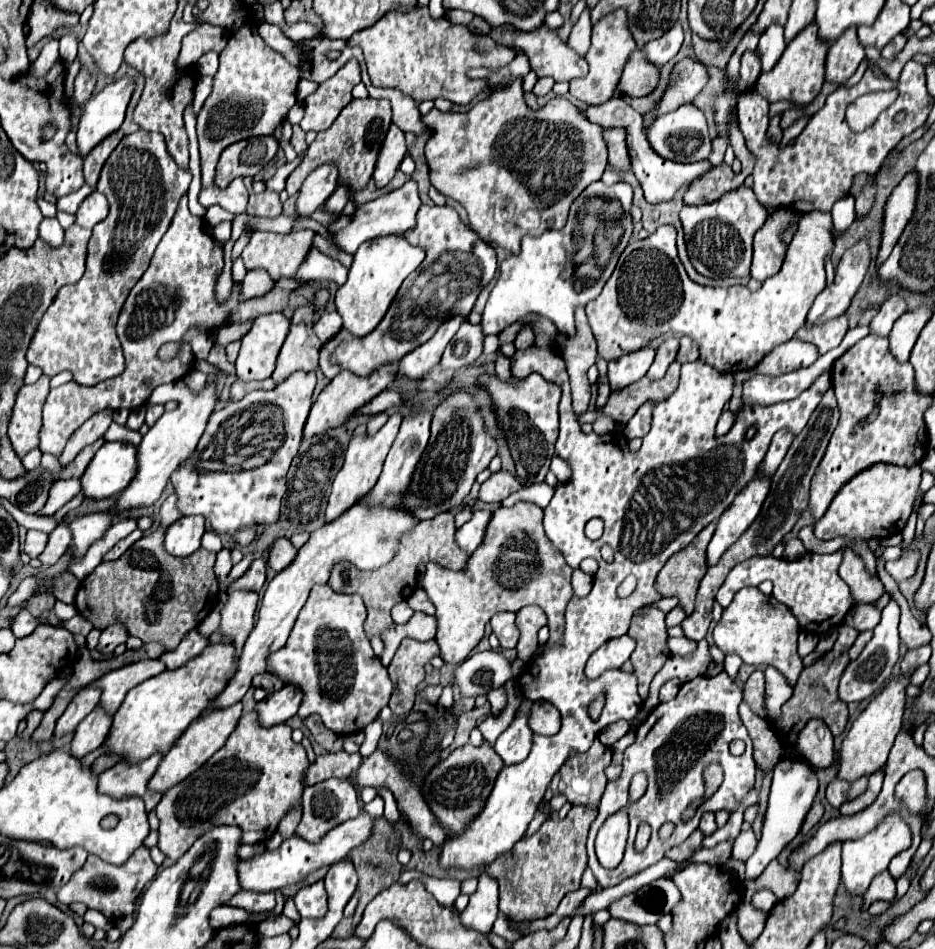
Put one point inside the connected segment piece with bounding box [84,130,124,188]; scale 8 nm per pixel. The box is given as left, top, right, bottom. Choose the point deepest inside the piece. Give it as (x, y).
(93, 163)

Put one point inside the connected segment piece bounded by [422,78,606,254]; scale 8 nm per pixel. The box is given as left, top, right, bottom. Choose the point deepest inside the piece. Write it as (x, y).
(496, 158)

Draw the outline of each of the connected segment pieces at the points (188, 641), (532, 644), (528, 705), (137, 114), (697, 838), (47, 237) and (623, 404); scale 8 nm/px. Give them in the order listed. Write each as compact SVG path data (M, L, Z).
M192 630L192 632L180 642L180 646L178 646L176 650L162 654L160 660L166 664L168 670L174 670L174 668L180 668L182 664L186 664L188 660L196 658L206 646L208 646L208 640L202 638L202 636L198 634L198 630Z
M524 606L522 610L516 612L516 626L520 630L520 640L516 648L520 660L530 662L530 656L538 648L536 634L544 624L546 624L546 614L538 606Z
M524 698L516 712L514 722L498 736L498 740L494 744L498 756L504 760L506 766L522 762L530 754L532 736L534 736L534 732L528 726L530 710L532 710L532 702Z
M178 8L174 14L174 30L170 30L166 36L162 38L154 38L154 40L134 40L132 44L128 44L126 52L124 52L124 62L142 72L146 78L144 84L144 92L134 108L134 122L148 132L160 132L166 138L168 150L174 156L176 164L180 168L188 168L188 136L182 114L190 102L192 102L192 94L194 94L194 86L196 86L196 72L190 70L190 78L180 78L182 70L178 68L176 60L180 54L180 42L182 38L190 32L190 24L184 24L182 20L182 12L184 8Z
M696 828L680 846L676 846L674 850L670 850L668 856L670 856L672 860L676 860L676 862L684 862L684 860L688 860L696 850L702 848L702 840L704 840L704 834L702 834L700 828Z
M44 218L44 220L40 222L38 234L40 234L40 238L42 238L46 244L50 244L52 248L58 248L58 246L64 244L64 230L62 230L62 226L58 224L56 218Z
M674 362L662 380L652 382L644 376L638 382L634 382L634 384L622 388L622 390L610 392L610 396L606 400L606 406L588 410L586 414L582 414L580 422L590 422L592 424L596 420L596 416L610 416L614 422L624 422L626 424L646 400L666 400L676 390L678 368L680 368L680 364Z

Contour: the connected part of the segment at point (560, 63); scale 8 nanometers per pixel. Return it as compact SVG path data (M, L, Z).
M542 28L538 32L522 32L522 34L504 34L500 44L518 46L530 58L530 68L542 76L552 76L556 82L570 82L574 78L582 78L588 74L588 62L578 58L574 50L568 50L564 42L550 28Z

